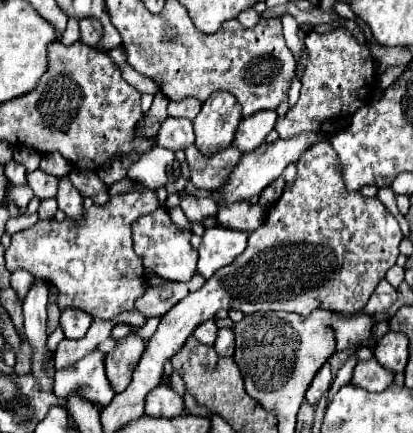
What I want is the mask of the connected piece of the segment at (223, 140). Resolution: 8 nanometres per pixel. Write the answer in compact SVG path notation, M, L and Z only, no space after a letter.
M217 91L211 95L199 115L193 119L195 147L203 155L215 155L231 145L237 123L241 121L241 107L233 95L227 91Z

